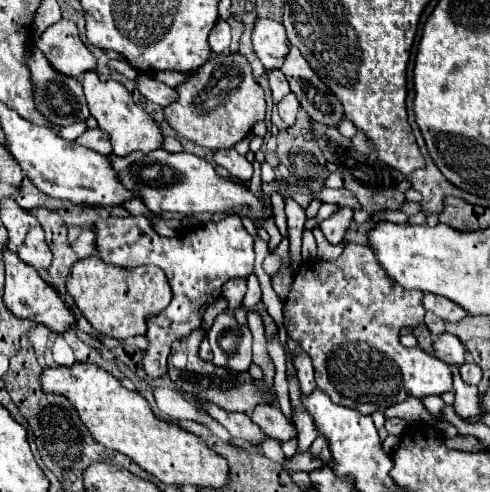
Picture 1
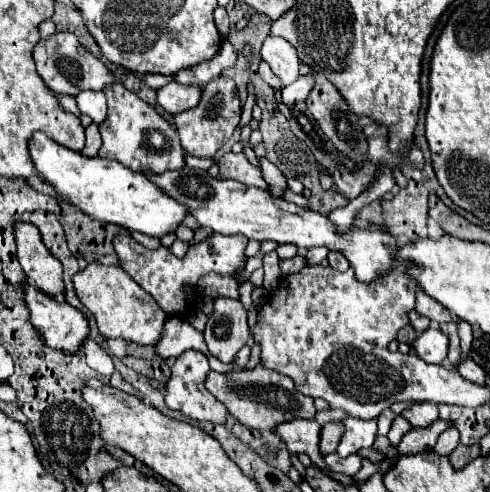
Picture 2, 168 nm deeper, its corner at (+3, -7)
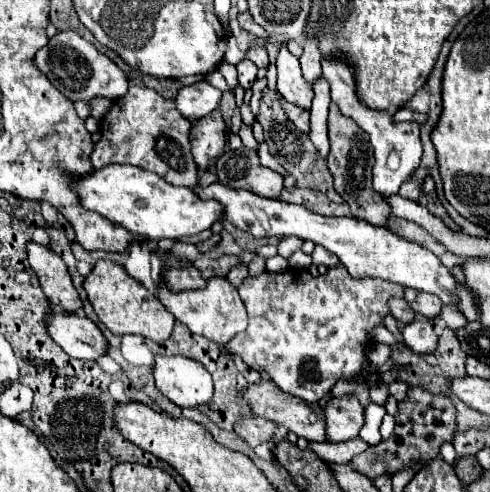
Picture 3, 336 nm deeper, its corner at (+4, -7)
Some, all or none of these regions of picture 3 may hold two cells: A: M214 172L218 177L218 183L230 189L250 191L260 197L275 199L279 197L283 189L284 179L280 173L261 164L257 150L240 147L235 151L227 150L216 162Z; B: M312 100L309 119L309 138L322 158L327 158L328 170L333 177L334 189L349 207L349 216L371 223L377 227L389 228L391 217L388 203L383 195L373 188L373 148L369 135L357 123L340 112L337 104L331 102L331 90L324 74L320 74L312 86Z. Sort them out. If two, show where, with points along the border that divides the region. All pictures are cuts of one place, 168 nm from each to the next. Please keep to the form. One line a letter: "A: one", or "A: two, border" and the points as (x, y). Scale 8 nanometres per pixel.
A: one
B: two, border (331, 102), (328, 106), (326, 121), (327, 139), (329, 141), (327, 157)

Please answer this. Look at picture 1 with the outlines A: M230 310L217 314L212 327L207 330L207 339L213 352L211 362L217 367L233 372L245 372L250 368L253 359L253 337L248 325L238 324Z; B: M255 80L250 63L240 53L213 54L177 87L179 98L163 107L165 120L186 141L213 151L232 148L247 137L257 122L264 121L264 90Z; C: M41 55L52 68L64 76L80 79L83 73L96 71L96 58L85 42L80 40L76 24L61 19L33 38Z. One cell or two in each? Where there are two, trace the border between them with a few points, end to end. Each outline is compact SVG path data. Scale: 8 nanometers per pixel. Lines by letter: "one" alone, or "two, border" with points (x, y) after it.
A: one
B: one
C: one

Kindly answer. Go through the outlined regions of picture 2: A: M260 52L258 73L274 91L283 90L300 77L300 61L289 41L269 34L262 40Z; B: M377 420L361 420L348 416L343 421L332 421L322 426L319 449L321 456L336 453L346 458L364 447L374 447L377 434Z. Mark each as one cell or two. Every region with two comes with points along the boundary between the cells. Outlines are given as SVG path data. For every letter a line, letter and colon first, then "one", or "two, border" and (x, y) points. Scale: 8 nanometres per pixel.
A: two, border (262, 61), (264, 60), (268, 64), (272, 72), (285, 85)
B: two, border (341, 421), (341, 433), (336, 452)

